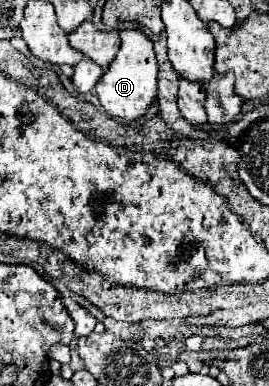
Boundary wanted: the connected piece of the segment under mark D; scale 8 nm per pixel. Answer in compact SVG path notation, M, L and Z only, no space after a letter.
M139 29L121 31L121 49L109 69L103 73L101 83L97 83L95 95L109 115L125 121L135 121L143 117L153 103L157 103L157 73L159 65L151 39Z

